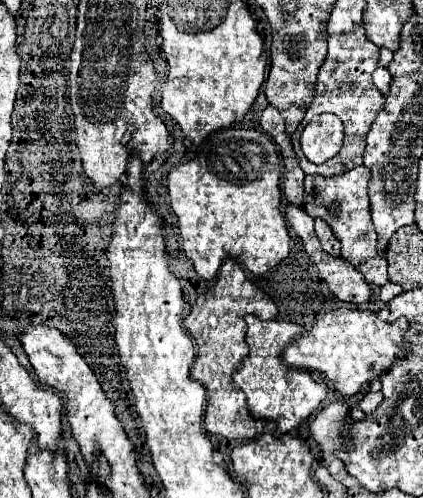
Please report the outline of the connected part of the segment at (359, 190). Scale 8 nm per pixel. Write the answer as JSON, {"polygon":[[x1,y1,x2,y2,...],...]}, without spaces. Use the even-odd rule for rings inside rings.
{"polygon":[[366,166,352,168,342,176,306,176,306,202,304,210,312,218,322,218,330,224,336,238,342,244,342,258,348,260,358,272,364,274,364,280,370,286,384,286,388,282,388,262,386,258,378,258,376,254,376,232,370,218,370,200,368,200,368,180,370,172]]}

